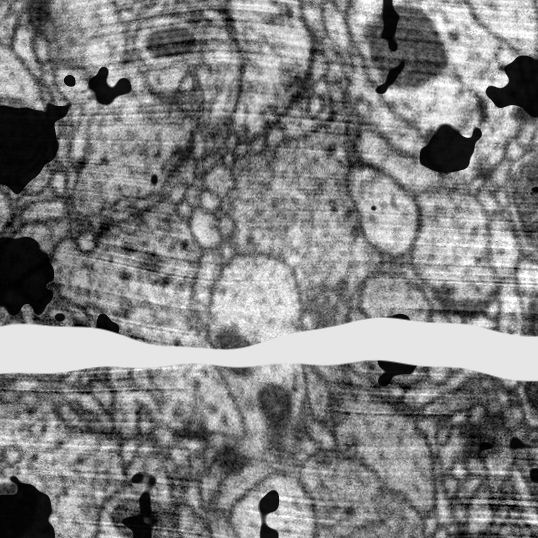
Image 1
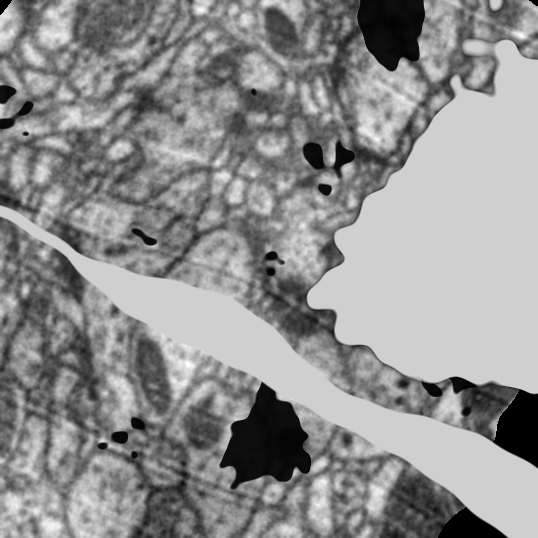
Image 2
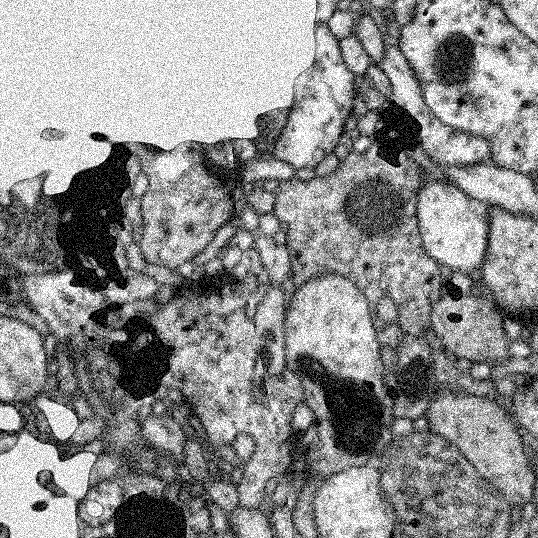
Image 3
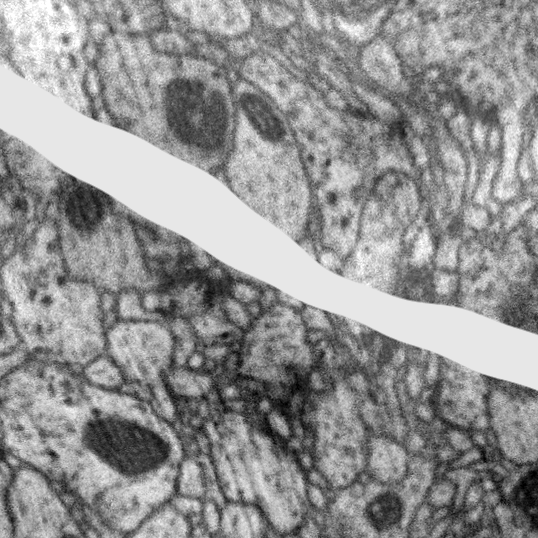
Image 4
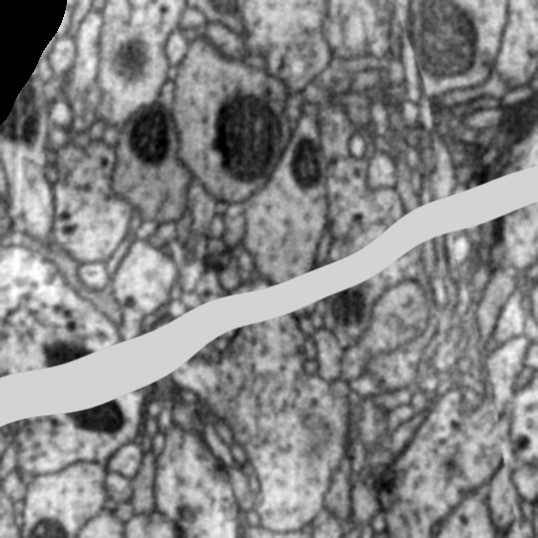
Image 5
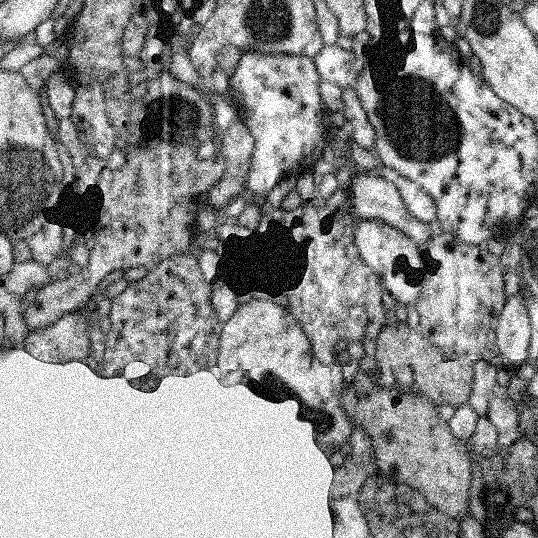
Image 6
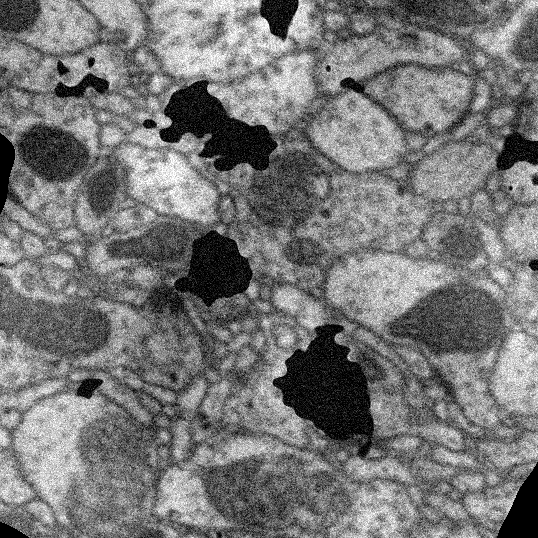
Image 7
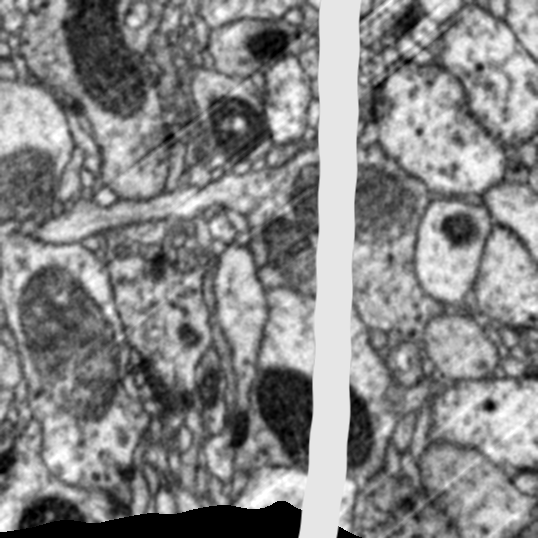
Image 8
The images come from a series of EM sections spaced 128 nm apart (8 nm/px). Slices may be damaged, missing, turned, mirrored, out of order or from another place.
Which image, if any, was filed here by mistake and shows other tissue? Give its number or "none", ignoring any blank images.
none

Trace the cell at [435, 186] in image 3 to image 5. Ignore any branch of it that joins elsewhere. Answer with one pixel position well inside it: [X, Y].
[141, 283]

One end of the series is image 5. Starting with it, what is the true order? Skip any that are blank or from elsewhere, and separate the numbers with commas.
5, 4, 2, 6, 1, 3, 7, 8

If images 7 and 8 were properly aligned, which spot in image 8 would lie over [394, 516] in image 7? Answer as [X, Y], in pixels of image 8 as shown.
[98, 449]

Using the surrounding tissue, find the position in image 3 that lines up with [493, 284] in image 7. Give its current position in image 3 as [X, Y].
[401, 432]

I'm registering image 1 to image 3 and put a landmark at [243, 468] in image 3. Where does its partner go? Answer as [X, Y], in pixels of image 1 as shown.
[156, 434]

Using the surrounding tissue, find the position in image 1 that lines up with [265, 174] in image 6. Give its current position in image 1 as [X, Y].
[250, 101]

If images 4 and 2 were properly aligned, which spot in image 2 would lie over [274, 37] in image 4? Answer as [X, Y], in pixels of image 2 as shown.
[90, 420]

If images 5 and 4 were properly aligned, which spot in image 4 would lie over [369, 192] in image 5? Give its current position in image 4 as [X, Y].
[334, 129]

